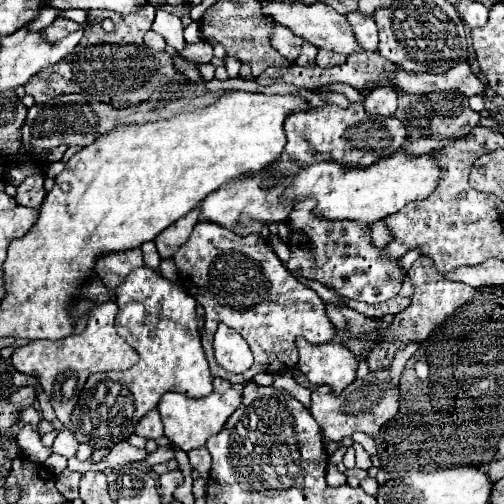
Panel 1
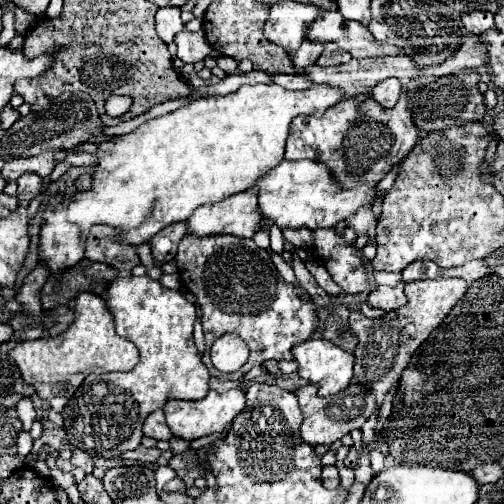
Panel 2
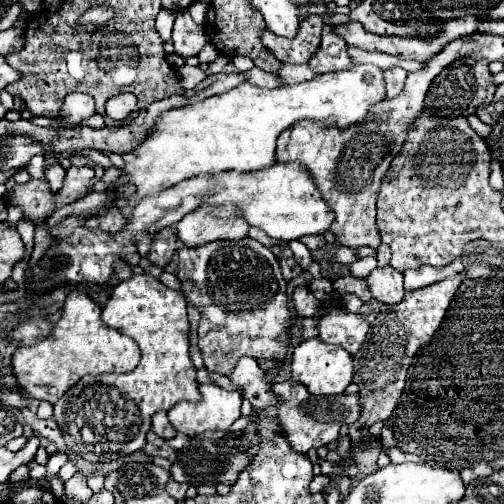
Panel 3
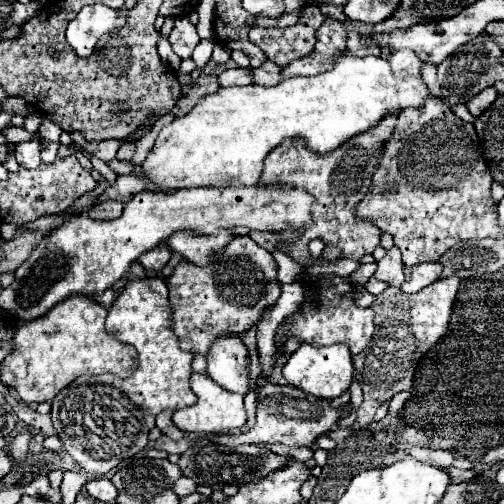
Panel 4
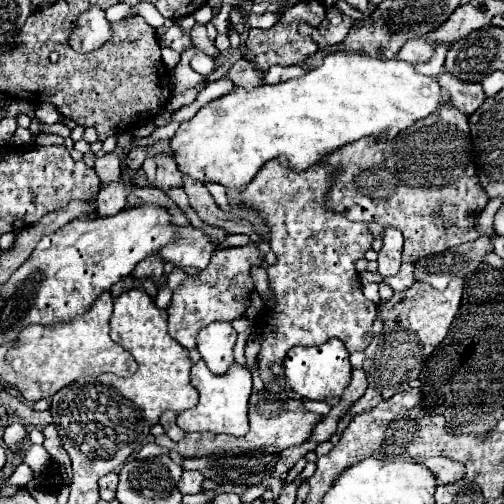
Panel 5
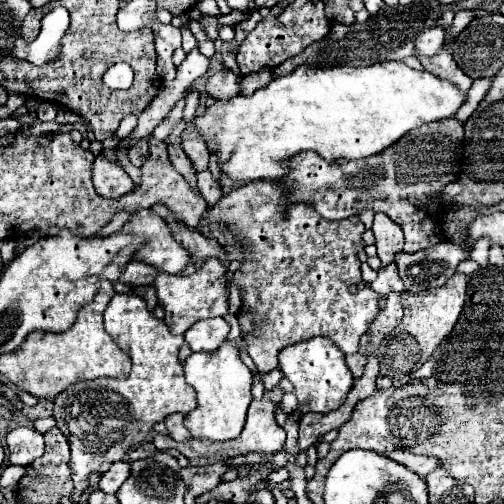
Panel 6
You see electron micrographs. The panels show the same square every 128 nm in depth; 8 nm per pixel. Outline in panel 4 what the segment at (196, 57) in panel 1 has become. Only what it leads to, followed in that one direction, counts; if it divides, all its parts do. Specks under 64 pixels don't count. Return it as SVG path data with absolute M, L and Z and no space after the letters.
M178 18L174 22L174 30L170 34L170 42L172 42L172 50L182 58L190 58L192 50L196 48L196 44L200 42L198 34L196 34L196 26L190 24L188 18Z

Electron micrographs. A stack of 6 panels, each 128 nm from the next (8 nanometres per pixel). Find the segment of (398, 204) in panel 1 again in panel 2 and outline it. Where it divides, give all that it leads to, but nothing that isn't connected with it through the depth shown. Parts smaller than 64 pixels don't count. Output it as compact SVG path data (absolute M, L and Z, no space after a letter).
M282 160L276 168L270 168L260 180L254 184L258 188L258 210L264 220L270 220L280 230L286 228L332 228L338 222L352 216L362 204L372 204L376 196L376 188L340 188L330 170L312 160Z

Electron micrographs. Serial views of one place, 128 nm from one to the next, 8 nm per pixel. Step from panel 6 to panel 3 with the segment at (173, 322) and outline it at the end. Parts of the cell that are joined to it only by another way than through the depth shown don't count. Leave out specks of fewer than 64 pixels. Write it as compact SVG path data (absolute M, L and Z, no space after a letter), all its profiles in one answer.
M246 236L240 242L216 240L198 248L184 246L178 250L178 256L180 256L180 262L178 262L176 276L182 284L182 292L188 304L192 304L200 312L198 348L202 352L204 366L210 372L218 372L224 376L230 374L240 356L284 360L288 350L290 310L288 310L288 298L286 298L286 280L282 278L278 260L270 248Z

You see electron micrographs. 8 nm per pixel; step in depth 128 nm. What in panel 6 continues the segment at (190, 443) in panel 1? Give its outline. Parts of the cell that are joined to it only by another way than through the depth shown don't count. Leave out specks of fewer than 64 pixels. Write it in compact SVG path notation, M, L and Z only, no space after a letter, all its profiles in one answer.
M224 340L216 352L192 352L184 360L186 382L196 390L198 406L186 414L186 428L192 438L204 438L210 442L236 438L246 422L246 412L252 402L252 372L240 360L240 352L234 342Z

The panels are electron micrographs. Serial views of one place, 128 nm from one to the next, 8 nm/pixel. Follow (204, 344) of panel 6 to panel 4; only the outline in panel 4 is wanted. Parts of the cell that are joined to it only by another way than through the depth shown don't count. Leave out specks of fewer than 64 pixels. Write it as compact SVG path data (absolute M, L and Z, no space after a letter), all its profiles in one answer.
M216 336L216 340L210 344L206 362L206 374L216 384L238 394L248 392L248 350L240 336Z

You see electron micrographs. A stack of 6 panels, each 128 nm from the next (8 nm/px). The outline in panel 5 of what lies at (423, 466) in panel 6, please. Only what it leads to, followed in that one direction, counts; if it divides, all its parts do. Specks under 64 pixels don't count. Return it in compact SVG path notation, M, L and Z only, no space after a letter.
M414 458L414 462L422 462L430 472L434 472L434 476L438 478L438 484L450 484L456 482L464 476L464 466L458 462L452 462L448 458Z

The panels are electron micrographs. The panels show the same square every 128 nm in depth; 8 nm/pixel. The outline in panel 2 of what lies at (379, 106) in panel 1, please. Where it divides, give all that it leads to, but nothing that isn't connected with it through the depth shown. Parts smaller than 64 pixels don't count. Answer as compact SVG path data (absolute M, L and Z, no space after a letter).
M388 78L388 80L382 80L380 84L374 86L372 90L372 98L382 104L384 108L392 108L396 102L398 102L398 96L400 96L400 82L396 78Z

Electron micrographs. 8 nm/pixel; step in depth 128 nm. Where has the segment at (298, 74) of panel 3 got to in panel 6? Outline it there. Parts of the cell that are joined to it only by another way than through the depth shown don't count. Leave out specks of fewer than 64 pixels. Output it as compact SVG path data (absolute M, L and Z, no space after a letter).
M222 70L206 78L206 94L218 100L228 100L232 96L238 96L238 88L240 84L230 70Z

